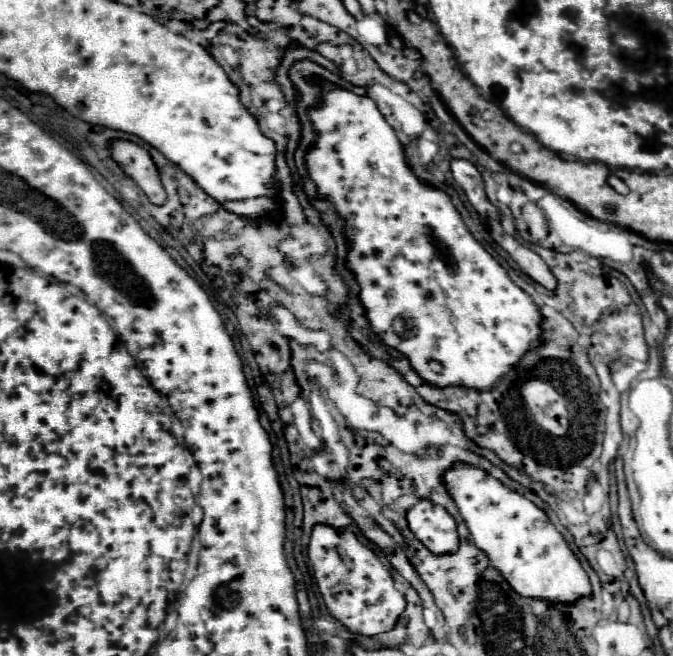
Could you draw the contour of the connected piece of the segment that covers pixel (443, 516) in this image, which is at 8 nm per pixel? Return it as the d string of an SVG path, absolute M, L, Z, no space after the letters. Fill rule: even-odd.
M419 500L407 512L407 522L417 540L431 554L441 556L447 552L455 552L455 548L459 548L457 522L441 506L427 500Z

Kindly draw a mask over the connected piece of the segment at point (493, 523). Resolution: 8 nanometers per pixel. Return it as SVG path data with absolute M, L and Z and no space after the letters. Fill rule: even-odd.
M455 464L451 470L443 474L443 480L471 532L471 538L475 546L485 552L485 556L491 560L491 566L501 572L501 576L511 584L519 596L525 598L537 598L547 602L563 602L567 606L573 606L577 600L591 596L591 584L587 578L587 572L567 546L565 538L555 530L555 526L547 520L547 514L539 510L533 502L523 498L521 494L505 488L499 480L487 476L479 468L471 468L465 464Z

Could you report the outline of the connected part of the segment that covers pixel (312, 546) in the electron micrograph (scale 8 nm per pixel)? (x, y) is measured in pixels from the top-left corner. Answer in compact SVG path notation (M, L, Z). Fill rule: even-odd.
M317 524L311 532L307 554L329 614L351 634L377 636L395 628L405 610L405 596L395 588L389 570L377 554L365 548L353 532Z

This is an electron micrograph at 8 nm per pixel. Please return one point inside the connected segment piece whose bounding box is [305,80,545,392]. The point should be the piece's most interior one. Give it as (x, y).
(483, 324)

